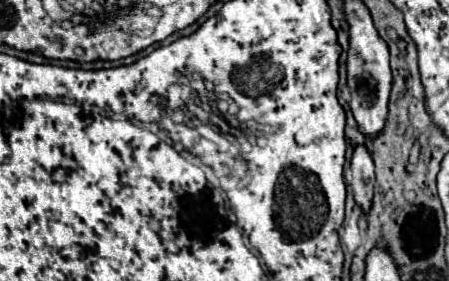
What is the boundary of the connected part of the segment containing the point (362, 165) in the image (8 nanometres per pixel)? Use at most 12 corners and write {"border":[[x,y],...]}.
{"border":[[357,144],[351,158],[351,188],[361,210],[371,206],[375,162]]}

